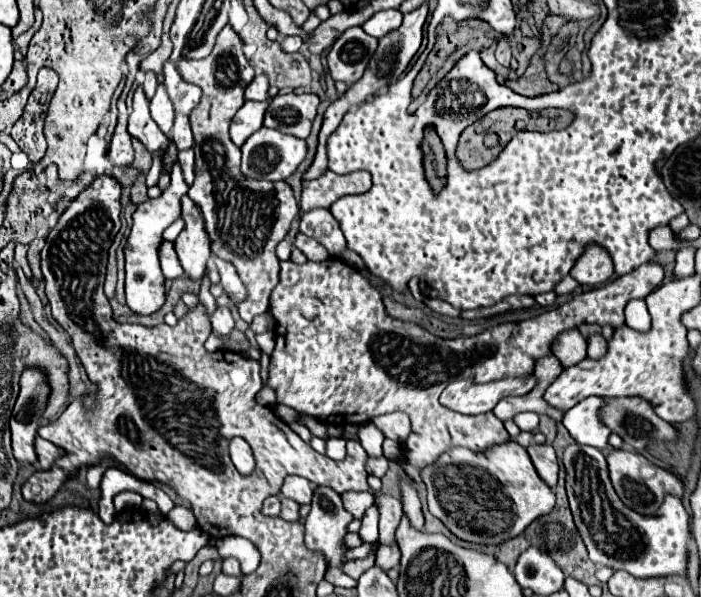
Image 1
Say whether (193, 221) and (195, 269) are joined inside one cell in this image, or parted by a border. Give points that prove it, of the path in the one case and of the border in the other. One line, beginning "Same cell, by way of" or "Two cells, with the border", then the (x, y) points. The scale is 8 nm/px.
Same cell, by way of (199, 245)

